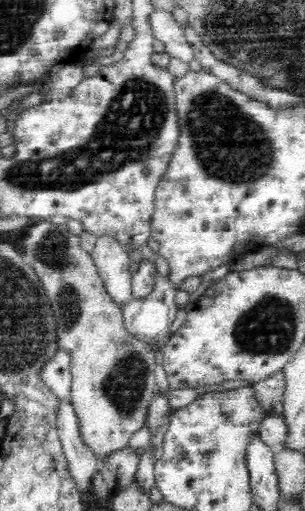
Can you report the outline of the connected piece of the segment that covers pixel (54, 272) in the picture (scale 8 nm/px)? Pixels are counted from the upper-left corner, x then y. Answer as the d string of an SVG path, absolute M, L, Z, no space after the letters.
M36 220L26 228L26 232L23 236L23 247L20 248L20 251L22 257L32 265L33 271L40 278L41 284L46 292L46 297L49 299L51 311L53 311L53 319L56 324L55 336L57 349L63 350L63 352L67 352L67 354L69 354L68 364L71 374L71 383L69 385L70 403L72 404L74 413L77 416L77 430L79 430L79 438L81 438L81 442L83 442L85 448L93 452L93 458L97 458L97 469L102 471L108 457L113 455L116 451L125 449L129 445L131 435L145 425L149 405L153 400L156 389L155 367L158 366L157 361L155 360L156 351L152 348L151 344L143 342L143 340L133 336L133 334L127 330L127 326L125 326L125 321L123 319L124 309L122 303L117 302L117 300L109 294L109 290L107 290L107 286L105 286L105 282L103 282L103 278L101 278L101 274L99 274L97 266L95 266L92 254L82 248L79 236L69 231L67 224L63 223L58 225L47 220Z

